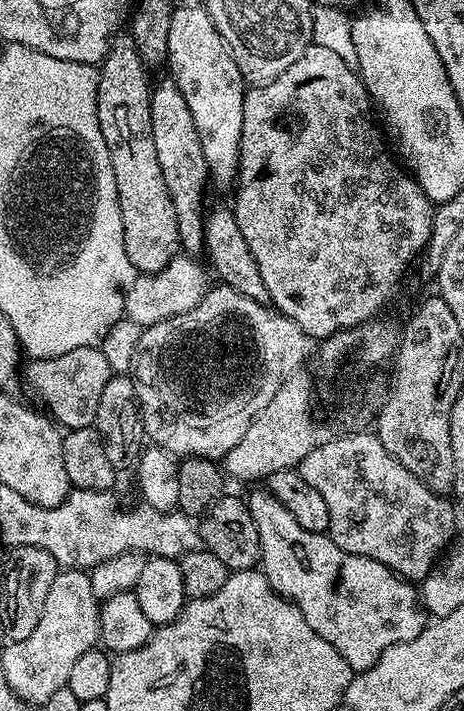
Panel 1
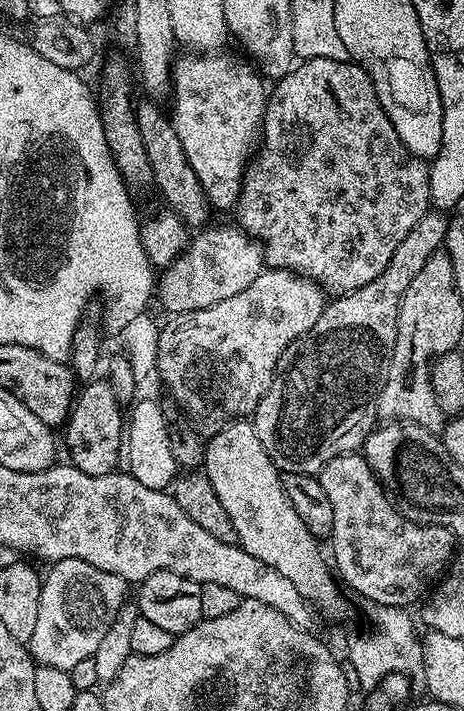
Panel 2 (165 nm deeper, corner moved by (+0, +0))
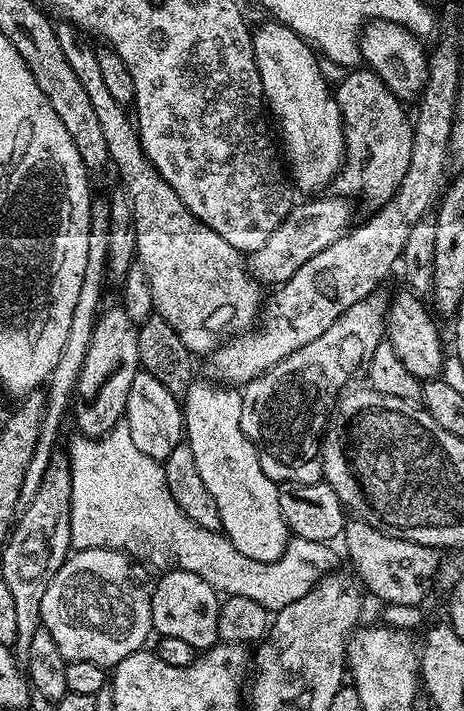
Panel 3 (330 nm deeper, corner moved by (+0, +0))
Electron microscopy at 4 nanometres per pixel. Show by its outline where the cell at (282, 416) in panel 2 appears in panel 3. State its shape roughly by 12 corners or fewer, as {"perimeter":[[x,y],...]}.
{"perimeter":[[377,290],[243,385],[266,478],[321,483],[330,413],[386,340]]}

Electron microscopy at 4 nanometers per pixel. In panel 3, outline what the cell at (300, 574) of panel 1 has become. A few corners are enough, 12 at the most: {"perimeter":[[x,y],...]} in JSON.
{"perimeter":[[197,379],[186,443],[220,527],[254,562],[290,539],[240,392]]}

